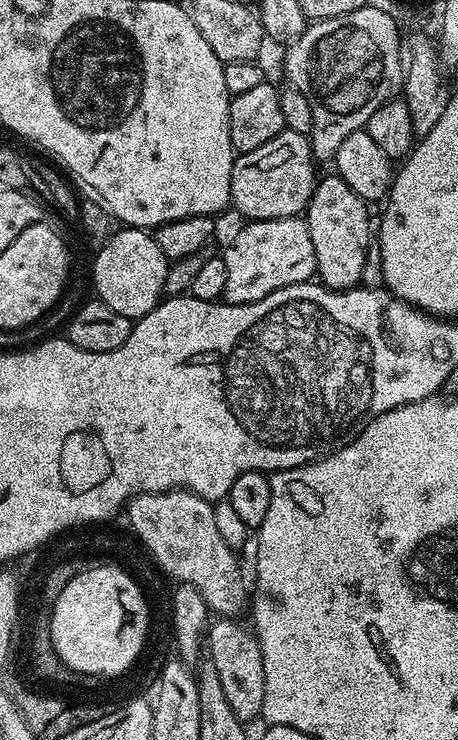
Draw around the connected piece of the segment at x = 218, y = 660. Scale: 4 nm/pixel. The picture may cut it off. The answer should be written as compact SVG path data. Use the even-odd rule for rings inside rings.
M216 618L211 621L206 632L206 656L214 662L214 670L218 670L218 678L222 681L226 702L230 702L230 710L234 710L240 721L249 722L260 716L262 698L266 698L266 678L262 670L260 641L255 631L247 623L236 623L240 622L232 618Z

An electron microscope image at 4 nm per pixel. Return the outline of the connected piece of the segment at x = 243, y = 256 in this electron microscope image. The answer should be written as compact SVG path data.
M287 216L281 220L253 220L222 252L226 262L226 290L223 299L230 304L249 304L274 294L274 290L307 284L316 276L314 242L310 242L307 219Z

